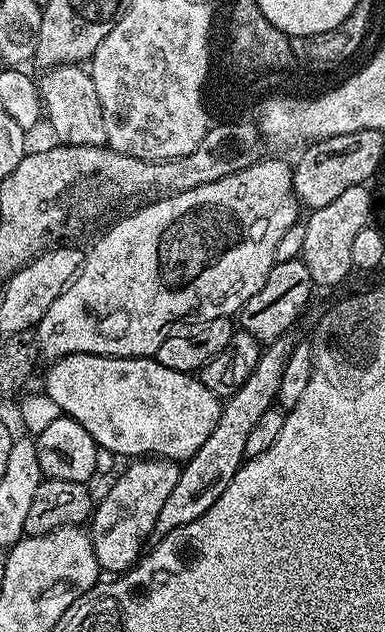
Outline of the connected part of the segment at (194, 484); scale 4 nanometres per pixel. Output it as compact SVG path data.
M287 333L282 338L268 343L262 349L259 364L255 364L255 372L247 376L243 388L239 388L239 392L235 392L230 398L224 399L219 424L215 424L215 429L211 431L211 436L207 436L203 448L199 448L199 452L195 452L195 456L191 456L189 461L181 466L181 475L175 488L171 488L171 496L163 500L159 520L155 520L154 539L167 536L183 524L191 524L191 520L203 516L203 512L207 512L207 508L211 508L211 504L215 504L215 500L223 496L223 488L231 484L235 472L246 459L244 448L251 428L258 423L259 416L274 405L279 392L279 379L283 376L283 368L295 345L293 337L292 333Z

